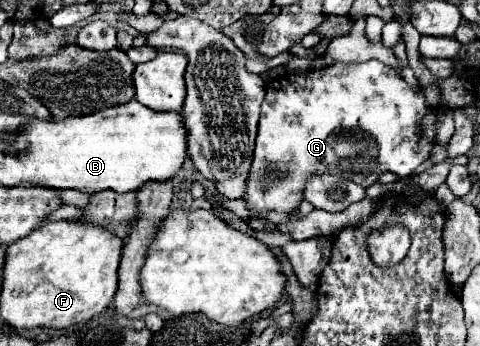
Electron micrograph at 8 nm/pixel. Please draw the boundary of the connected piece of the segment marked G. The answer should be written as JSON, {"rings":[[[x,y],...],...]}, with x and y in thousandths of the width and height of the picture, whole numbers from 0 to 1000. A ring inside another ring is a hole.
{"rings":[[[788,173],[675,191],[625,214],[596,214],[558,237],[538,353],[529,457],[513,520],[513,555],[504,566],[521,630],[542,630],[554,613],[604,618],[604,607],[625,595],[633,578],[638,514],[663,503],[704,503],[758,538],[779,532],[800,497],[821,497],[833,514],[854,509],[896,451],[908,393],[904,353],[908,335],[883,301],[883,272],[858,266],[821,197]]]}

